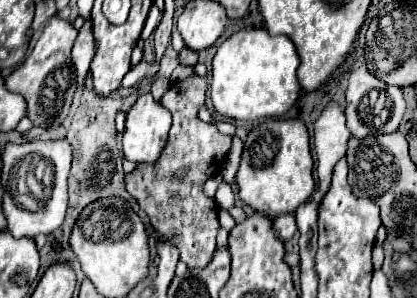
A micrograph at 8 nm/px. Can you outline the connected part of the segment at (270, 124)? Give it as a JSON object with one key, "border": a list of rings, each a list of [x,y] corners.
{"border":[[[266,119],[256,125],[244,143],[242,161],[236,173],[240,199],[254,207],[254,211],[268,217],[294,213],[314,193],[312,157],[308,143],[308,129],[302,119]]]}

